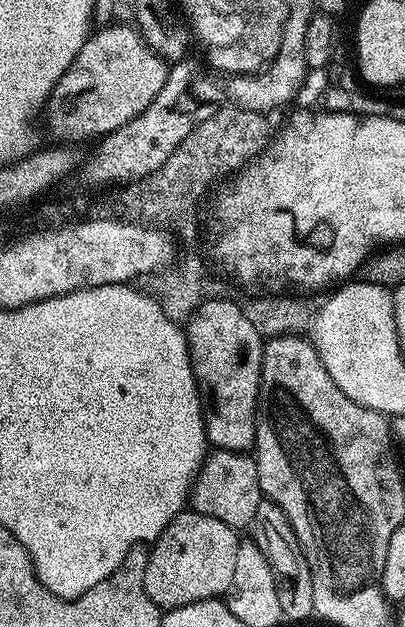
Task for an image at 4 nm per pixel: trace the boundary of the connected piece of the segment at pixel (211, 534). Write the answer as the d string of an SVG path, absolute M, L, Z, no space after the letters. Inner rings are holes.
M192 510L180 512L149 548L147 570L143 574L147 598L164 610L187 602L224 597L235 575L238 543L238 533L227 522Z

